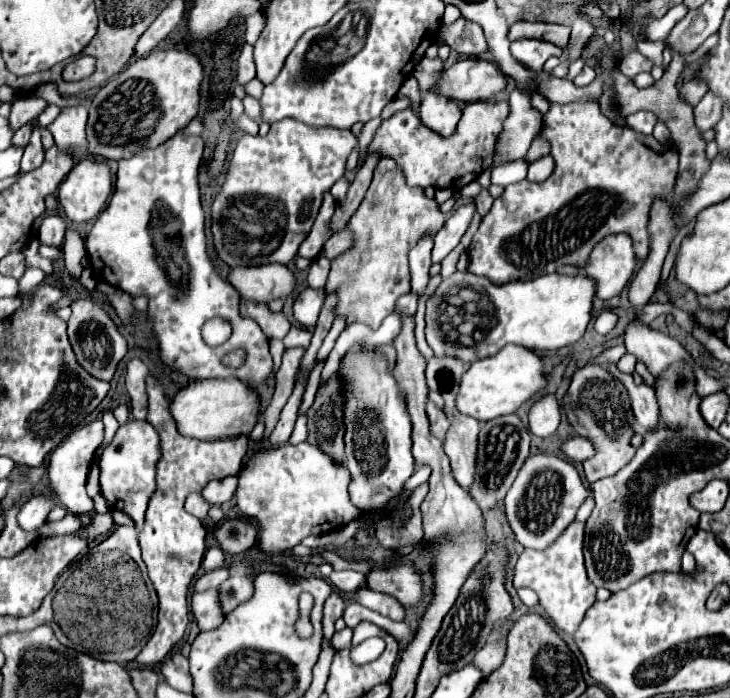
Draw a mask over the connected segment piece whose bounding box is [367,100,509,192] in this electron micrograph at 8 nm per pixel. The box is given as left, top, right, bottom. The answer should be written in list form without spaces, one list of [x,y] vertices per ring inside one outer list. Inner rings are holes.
[[[507,100],[471,102],[463,108],[463,116],[455,134],[449,138],[441,138],[439,134],[425,128],[425,124],[421,124],[415,112],[401,110],[381,122],[373,142],[367,148],[367,156],[379,154],[381,158],[395,160],[405,176],[405,182],[409,182],[411,186],[433,186],[459,192],[463,186],[473,182],[483,170],[487,170],[489,164],[493,164],[497,136],[501,134],[501,124],[505,122],[507,114]]]

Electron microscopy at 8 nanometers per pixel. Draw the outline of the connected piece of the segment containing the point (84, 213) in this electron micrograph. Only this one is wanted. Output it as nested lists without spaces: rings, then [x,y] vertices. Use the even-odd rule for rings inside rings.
[[[83,158],[73,166],[73,170],[67,174],[65,182],[59,186],[57,200],[59,200],[67,220],[71,220],[73,224],[81,224],[81,222],[89,222],[99,216],[99,212],[105,208],[105,204],[111,196],[111,190],[113,190],[113,180],[111,180],[109,166],[95,158]]]

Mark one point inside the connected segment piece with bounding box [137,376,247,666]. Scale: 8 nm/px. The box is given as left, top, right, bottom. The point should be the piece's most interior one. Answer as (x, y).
(172, 542)

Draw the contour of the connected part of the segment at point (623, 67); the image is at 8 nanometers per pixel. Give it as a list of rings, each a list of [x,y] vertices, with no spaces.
[[[637,50],[625,54],[623,60],[621,60],[621,64],[619,64],[619,70],[621,70],[625,76],[629,76],[629,78],[633,78],[633,76],[639,74],[639,72],[651,72],[651,68],[653,68],[653,62],[651,62],[649,58],[645,58],[645,56],[643,56],[641,52],[637,52]]]

